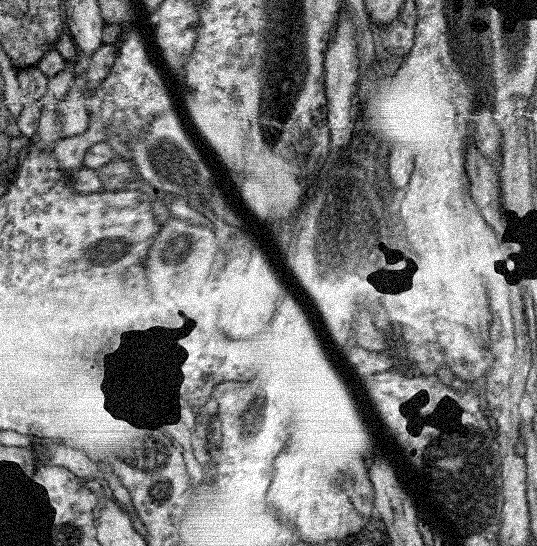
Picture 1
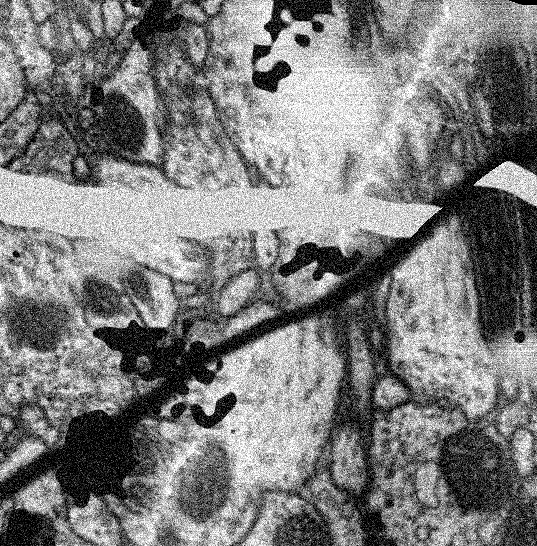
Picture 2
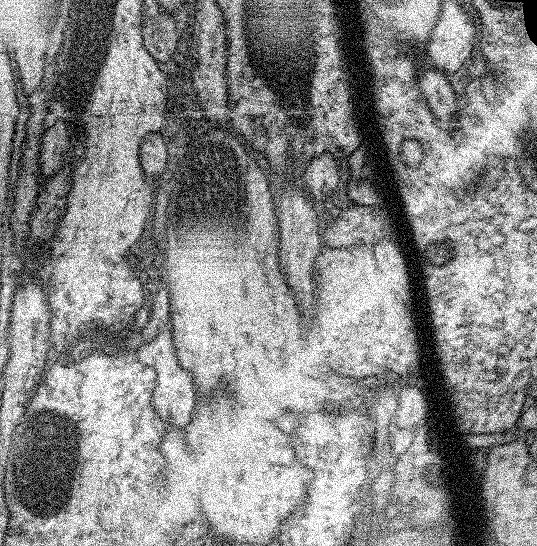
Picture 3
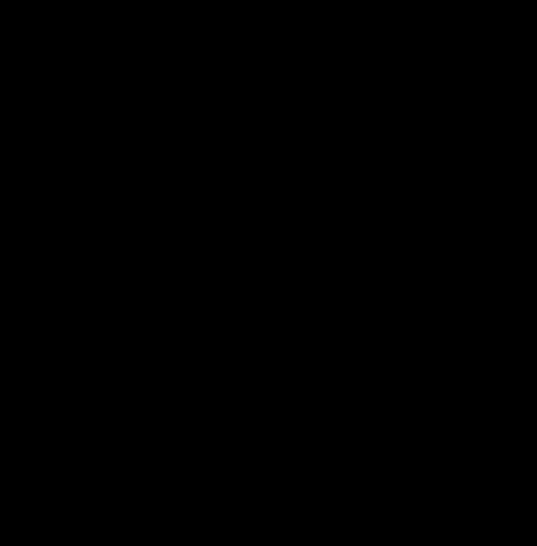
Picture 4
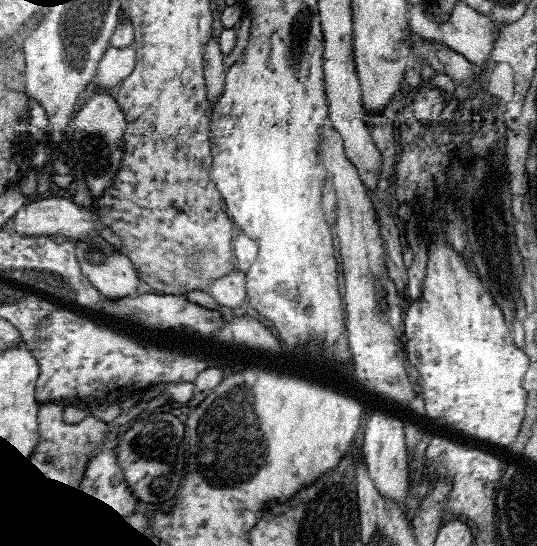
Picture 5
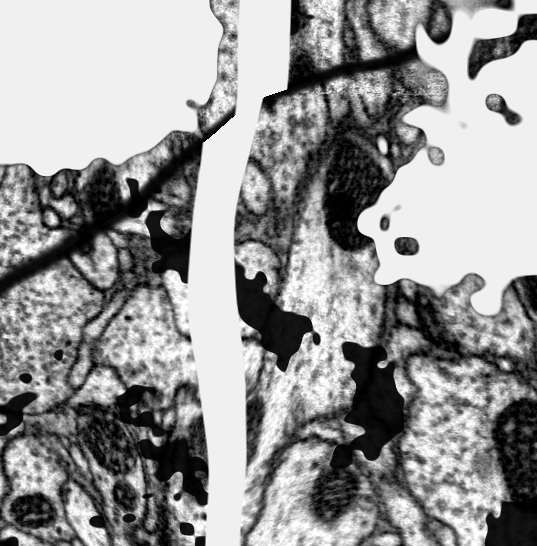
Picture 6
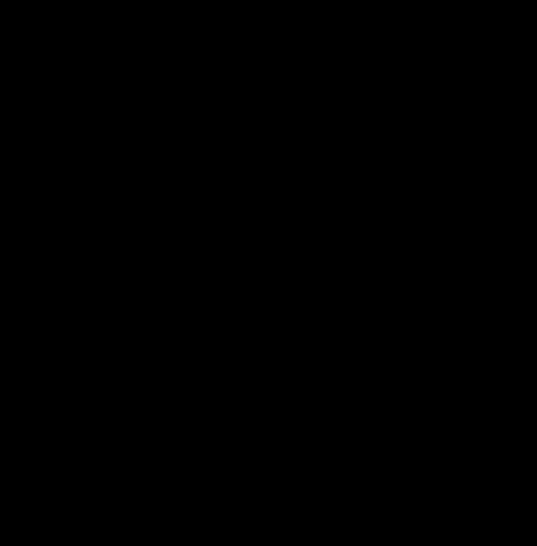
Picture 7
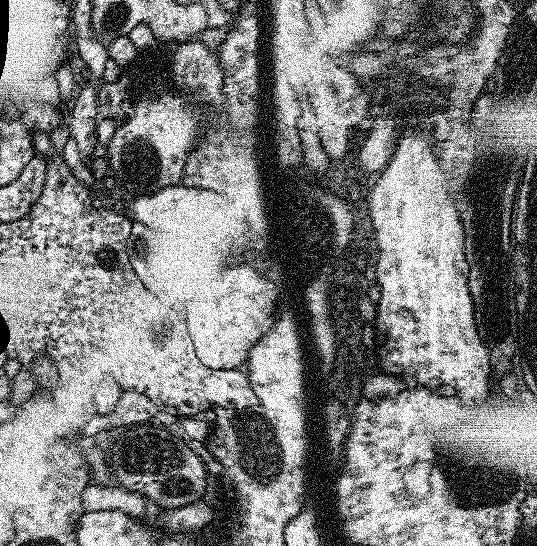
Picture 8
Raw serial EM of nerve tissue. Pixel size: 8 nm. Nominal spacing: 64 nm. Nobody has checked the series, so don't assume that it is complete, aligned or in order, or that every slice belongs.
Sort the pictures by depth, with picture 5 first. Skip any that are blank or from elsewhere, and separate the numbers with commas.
5, 2, 8, 6, 1, 3

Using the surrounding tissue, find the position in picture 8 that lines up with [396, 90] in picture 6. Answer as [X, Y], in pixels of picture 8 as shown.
[360, 119]

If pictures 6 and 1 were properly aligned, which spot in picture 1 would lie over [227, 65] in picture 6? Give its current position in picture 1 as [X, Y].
[254, 58]

